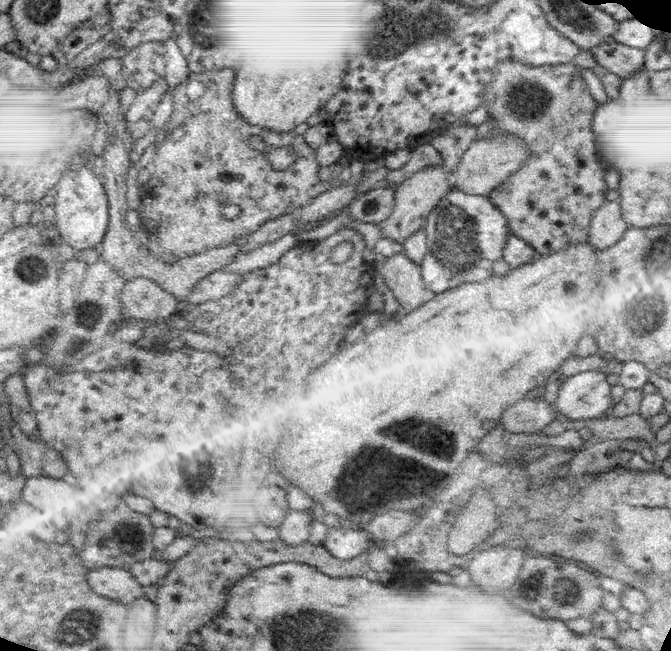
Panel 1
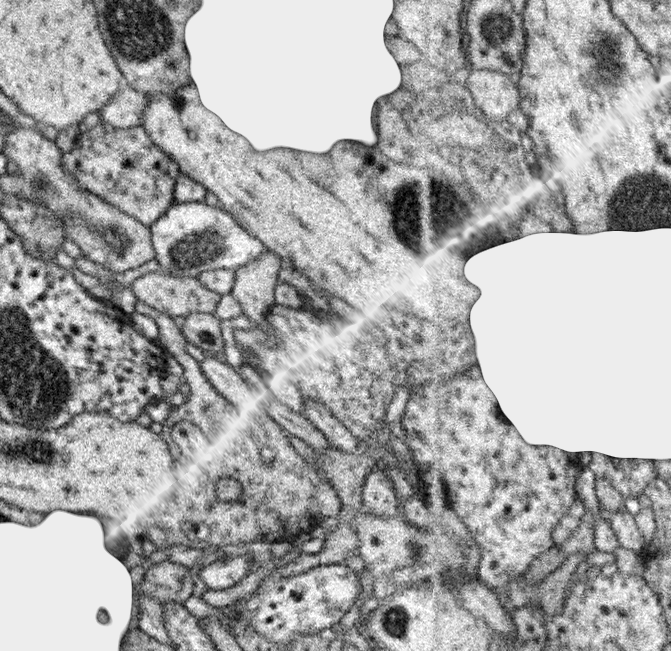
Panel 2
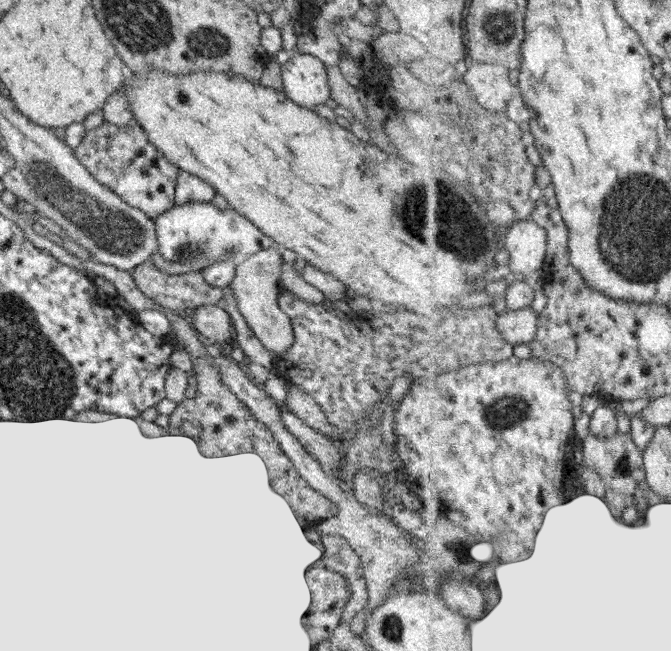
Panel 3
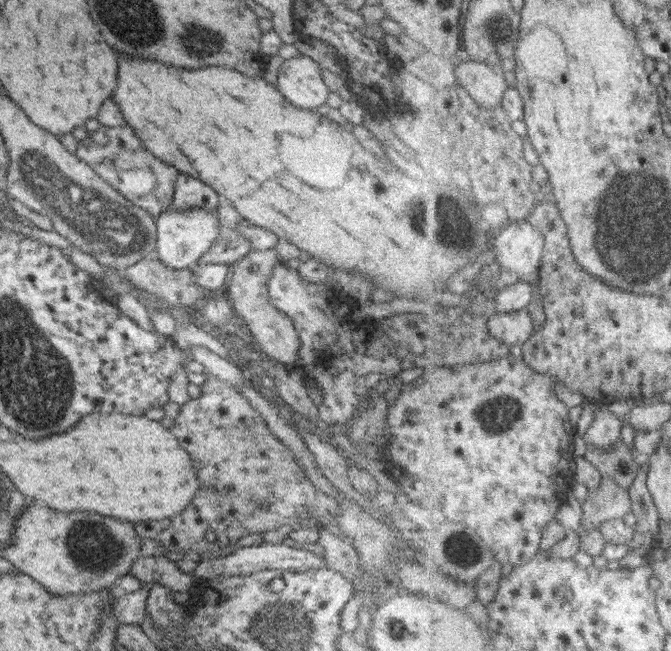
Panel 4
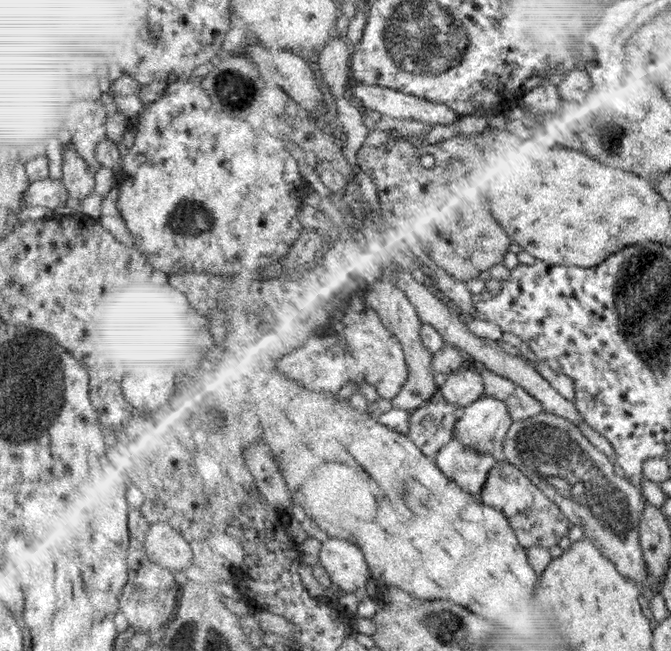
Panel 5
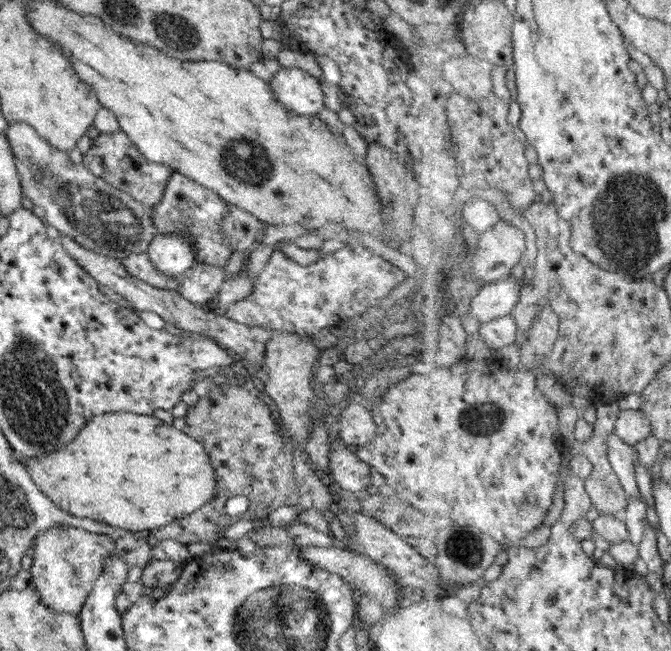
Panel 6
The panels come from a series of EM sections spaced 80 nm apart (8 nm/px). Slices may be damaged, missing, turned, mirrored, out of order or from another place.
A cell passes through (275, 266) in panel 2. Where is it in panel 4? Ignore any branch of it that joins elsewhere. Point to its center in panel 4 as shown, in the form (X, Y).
(272, 333)

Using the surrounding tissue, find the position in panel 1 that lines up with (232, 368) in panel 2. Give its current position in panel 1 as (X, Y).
(331, 222)

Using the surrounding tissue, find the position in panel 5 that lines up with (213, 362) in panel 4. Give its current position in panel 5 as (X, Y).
(466, 303)

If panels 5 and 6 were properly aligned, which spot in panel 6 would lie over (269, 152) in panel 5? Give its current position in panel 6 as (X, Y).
(421, 492)

